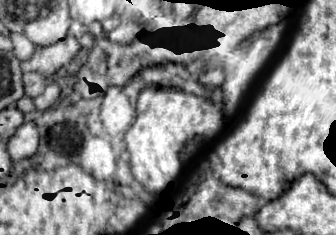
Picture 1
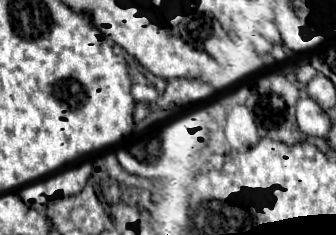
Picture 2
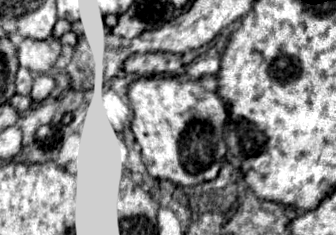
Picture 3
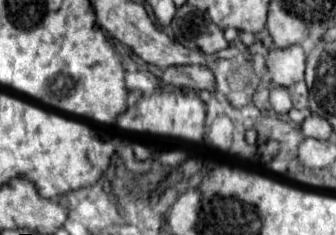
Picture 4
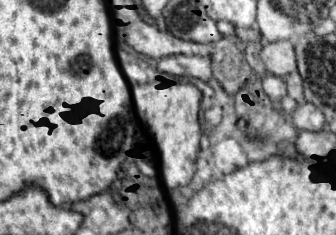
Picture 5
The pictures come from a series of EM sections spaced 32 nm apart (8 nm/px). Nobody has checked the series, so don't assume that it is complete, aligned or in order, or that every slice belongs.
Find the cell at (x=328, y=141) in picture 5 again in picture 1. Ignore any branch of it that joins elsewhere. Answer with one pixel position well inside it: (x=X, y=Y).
(x=22, y=144)

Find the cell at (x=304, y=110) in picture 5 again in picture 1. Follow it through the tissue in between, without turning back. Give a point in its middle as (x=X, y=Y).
(x=9, y=119)

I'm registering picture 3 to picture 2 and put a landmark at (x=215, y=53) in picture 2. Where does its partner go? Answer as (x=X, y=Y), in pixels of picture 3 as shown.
(x=134, y=30)

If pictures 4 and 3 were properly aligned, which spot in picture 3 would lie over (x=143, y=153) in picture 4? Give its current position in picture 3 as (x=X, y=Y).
(x=210, y=174)

